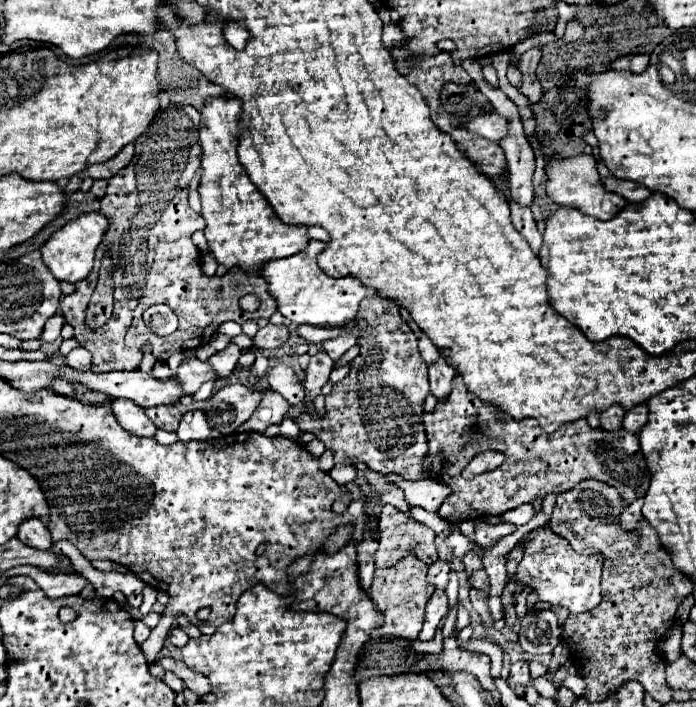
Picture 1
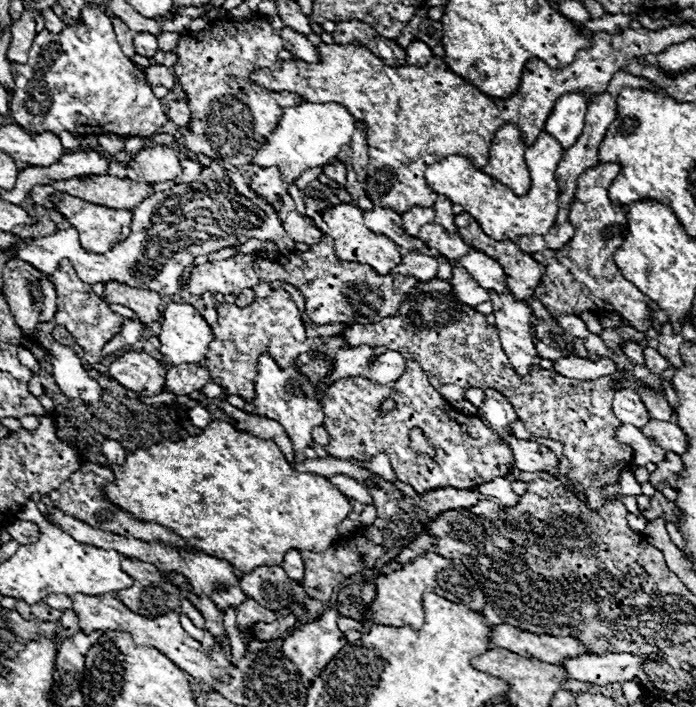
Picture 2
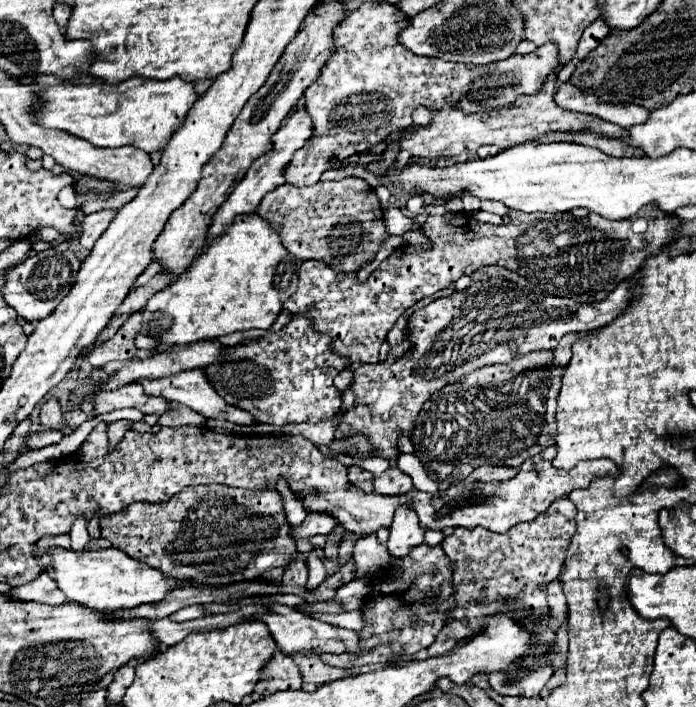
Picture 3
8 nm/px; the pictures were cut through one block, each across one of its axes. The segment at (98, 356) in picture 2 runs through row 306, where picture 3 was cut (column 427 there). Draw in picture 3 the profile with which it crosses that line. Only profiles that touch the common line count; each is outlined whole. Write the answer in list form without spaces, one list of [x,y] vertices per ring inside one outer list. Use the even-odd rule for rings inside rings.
[[[366,2],[352,14],[348,14],[332,32],[334,38],[334,56],[322,66],[322,72],[318,80],[306,90],[306,110],[314,120],[314,134],[306,142],[304,148],[300,148],[288,168],[284,170],[286,182],[294,186],[312,186],[320,180],[322,172],[330,170],[330,160],[346,160],[352,154],[370,150],[372,146],[388,140],[390,134],[408,130],[414,126],[412,112],[418,106],[426,106],[428,110],[436,110],[442,106],[454,106],[460,108],[464,114],[476,114],[484,112],[488,108],[500,108],[514,104],[516,96],[522,94],[536,94],[540,92],[540,86],[544,86],[544,80],[548,80],[550,74],[558,72],[560,60],[558,60],[558,48],[554,42],[548,42],[540,48],[536,48],[532,54],[516,54],[502,62],[494,62],[488,66],[474,66],[474,64],[454,64],[444,62],[436,58],[426,58],[408,52],[400,42],[398,36],[402,28],[410,24],[410,18],[400,12],[400,8],[388,4],[388,2]]]

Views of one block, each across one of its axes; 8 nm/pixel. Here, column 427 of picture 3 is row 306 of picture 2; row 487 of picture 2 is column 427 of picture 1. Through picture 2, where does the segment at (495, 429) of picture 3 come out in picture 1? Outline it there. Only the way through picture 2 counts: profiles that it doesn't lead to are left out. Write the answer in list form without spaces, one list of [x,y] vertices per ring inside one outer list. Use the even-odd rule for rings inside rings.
[[[408,552],[404,558],[400,558],[392,568],[376,570],[374,580],[370,586],[370,596],[384,610],[384,624],[376,628],[371,637],[396,636],[396,638],[408,638],[414,640],[424,624],[426,616],[426,604],[428,598],[434,592],[434,586],[426,580],[426,564],[414,556],[414,552]]]

